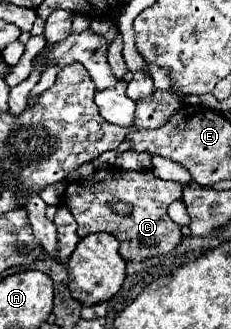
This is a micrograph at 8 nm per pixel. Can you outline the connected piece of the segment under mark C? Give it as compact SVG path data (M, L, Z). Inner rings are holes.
M103 168L95 170L89 178L71 182L65 190L65 206L75 216L79 228L77 234L83 238L93 232L109 232L119 240L119 252L127 262L141 262L153 256L167 254L181 244L181 228L175 224L169 214L167 206L181 198L183 186L179 182L165 182L155 178L153 172L125 172L117 168ZM123 202L131 210L127 216L119 216L113 212L111 204Z

